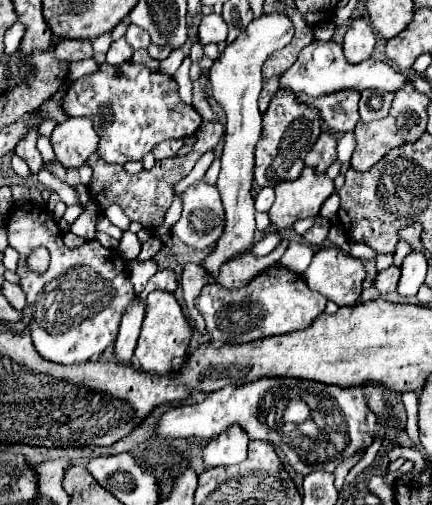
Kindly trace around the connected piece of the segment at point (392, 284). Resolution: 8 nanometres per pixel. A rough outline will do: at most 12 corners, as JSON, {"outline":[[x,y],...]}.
{"outline":[[389,266],[375,278],[381,294],[395,292],[399,266]]}

